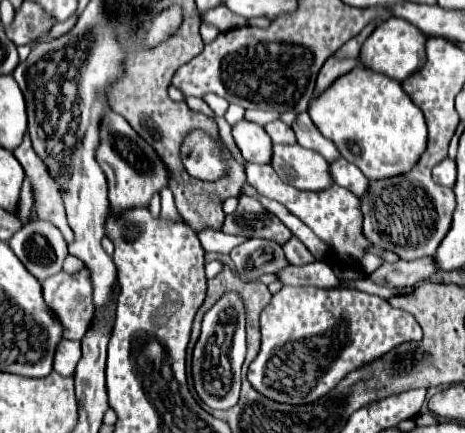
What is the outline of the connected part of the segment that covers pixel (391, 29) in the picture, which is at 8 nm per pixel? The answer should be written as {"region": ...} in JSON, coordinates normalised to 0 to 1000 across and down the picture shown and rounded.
{"region":[[[839,39],[834,48],[826,48],[826,58],[813,58],[804,76],[783,95],[774,141],[783,141],[783,150],[809,169],[826,169],[839,182],[869,187],[916,145],[916,95],[920,81],[912,81],[895,58],[860,39]]]}

